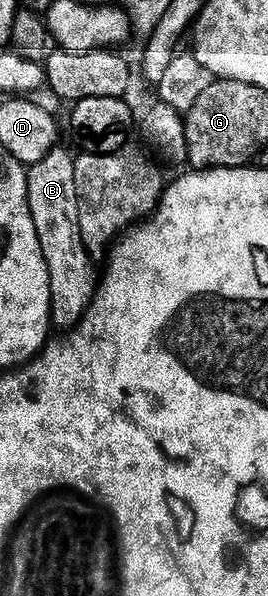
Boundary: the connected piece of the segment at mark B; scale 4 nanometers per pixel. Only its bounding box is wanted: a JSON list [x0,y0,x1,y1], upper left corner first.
[27,144,97,327]

